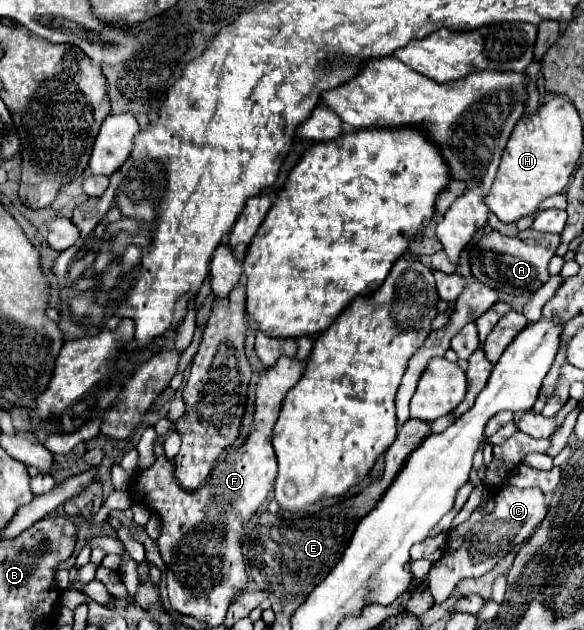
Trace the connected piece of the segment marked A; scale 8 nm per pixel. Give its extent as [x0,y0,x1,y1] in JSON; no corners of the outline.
[470,229,560,295]

